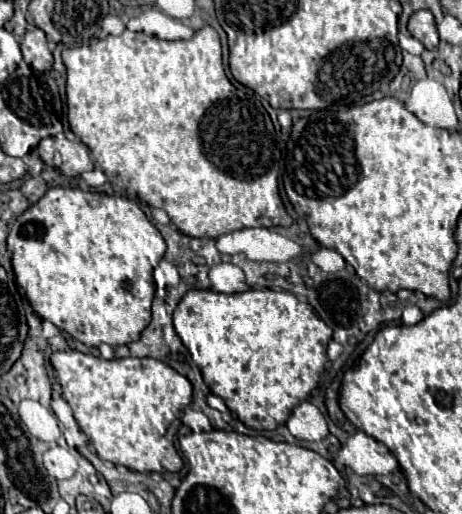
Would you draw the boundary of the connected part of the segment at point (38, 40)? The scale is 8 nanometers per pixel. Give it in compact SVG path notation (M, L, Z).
M30 26L24 40L22 40L22 56L26 60L26 64L36 70L36 72L44 72L52 68L52 52L48 50L48 42L46 36L40 28Z

